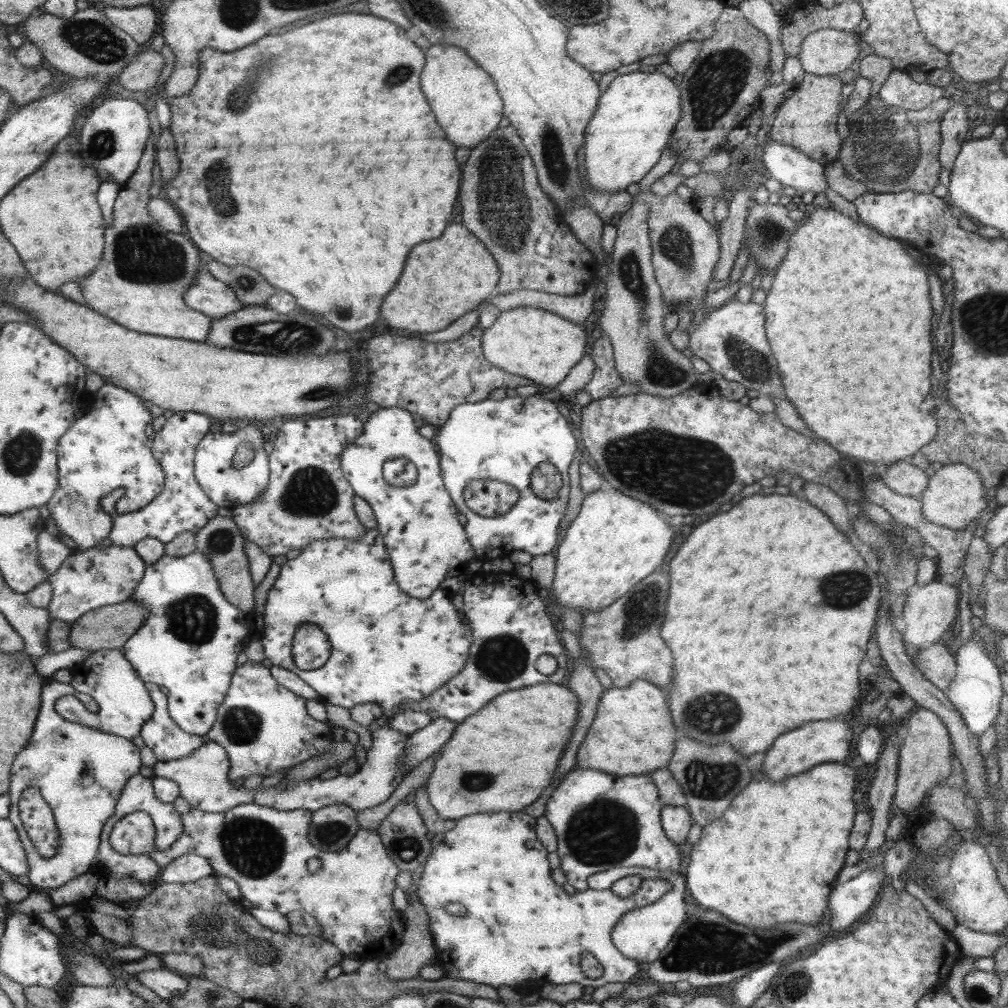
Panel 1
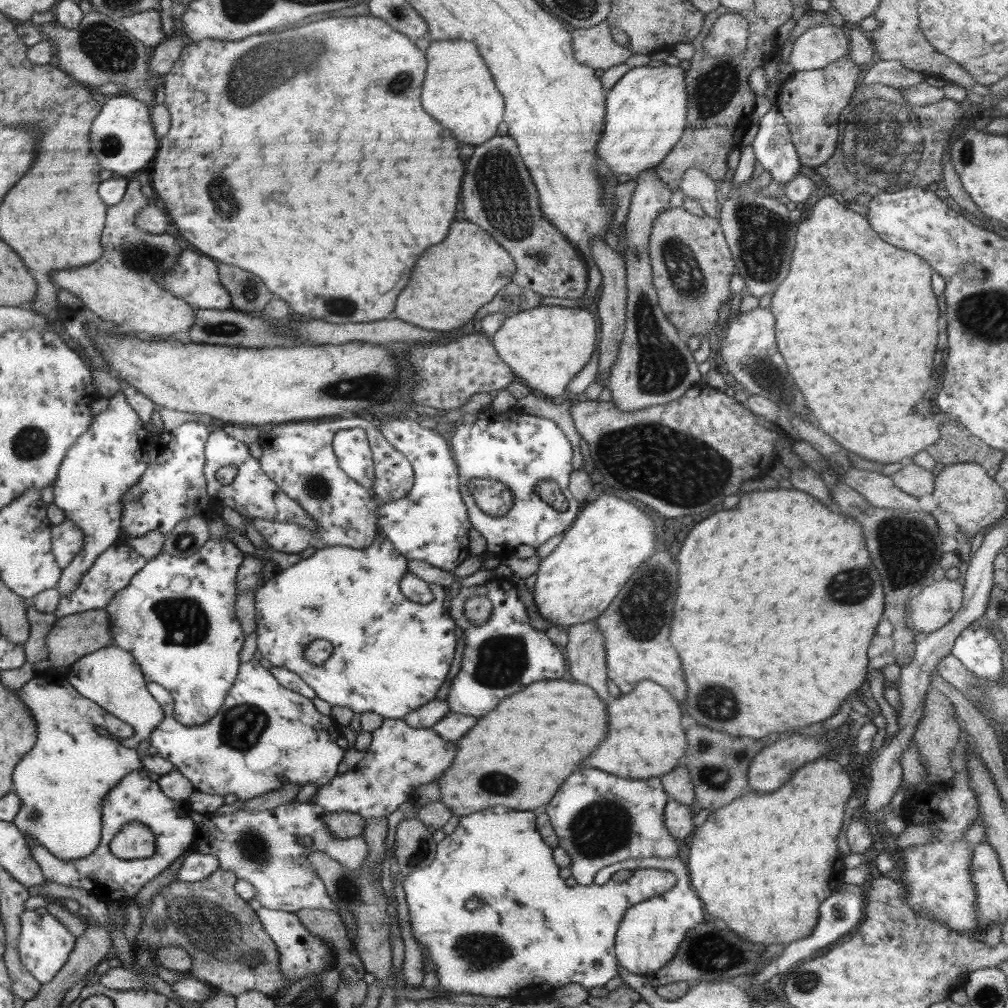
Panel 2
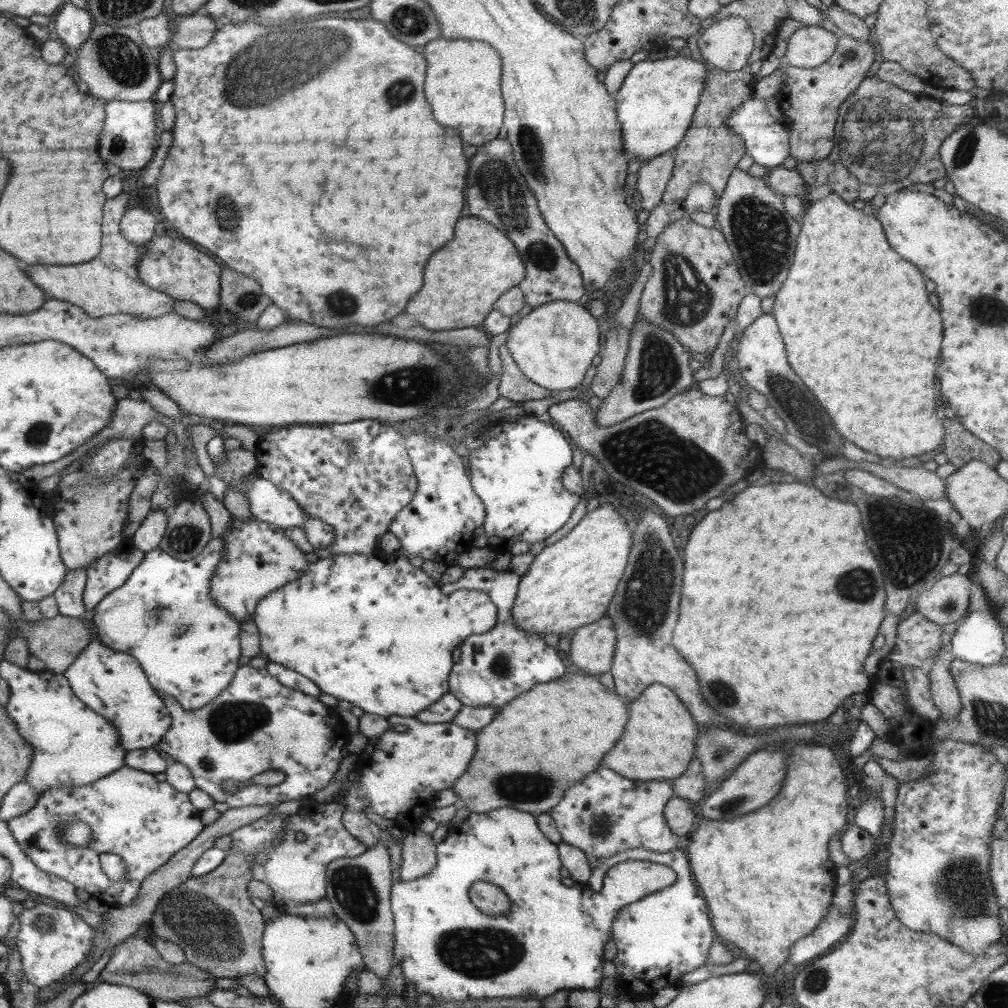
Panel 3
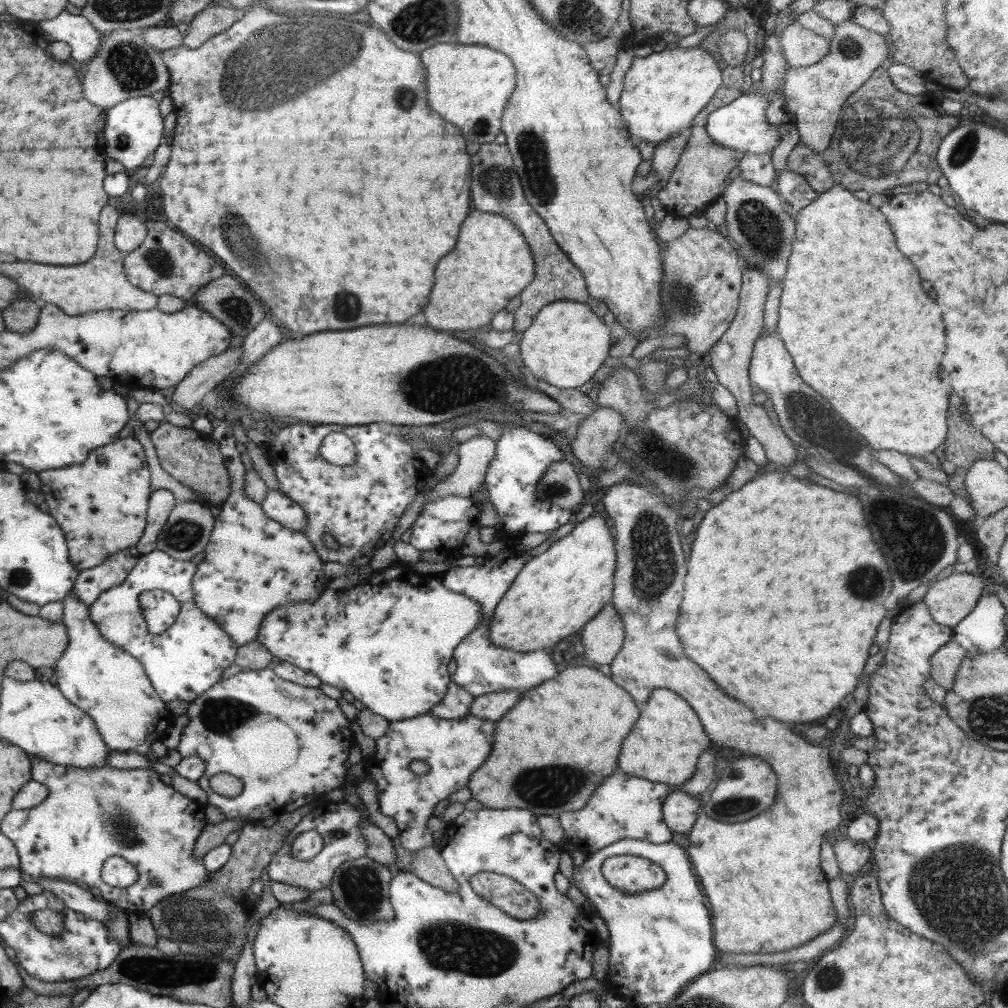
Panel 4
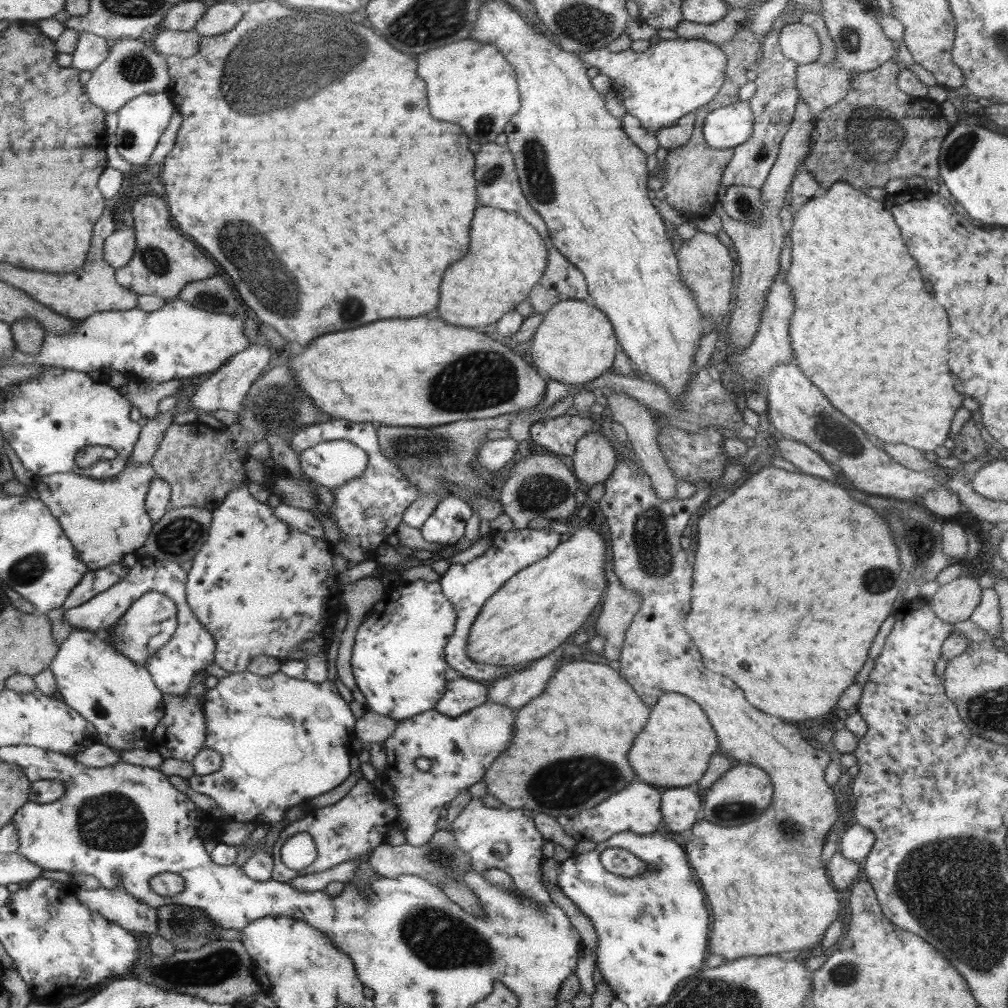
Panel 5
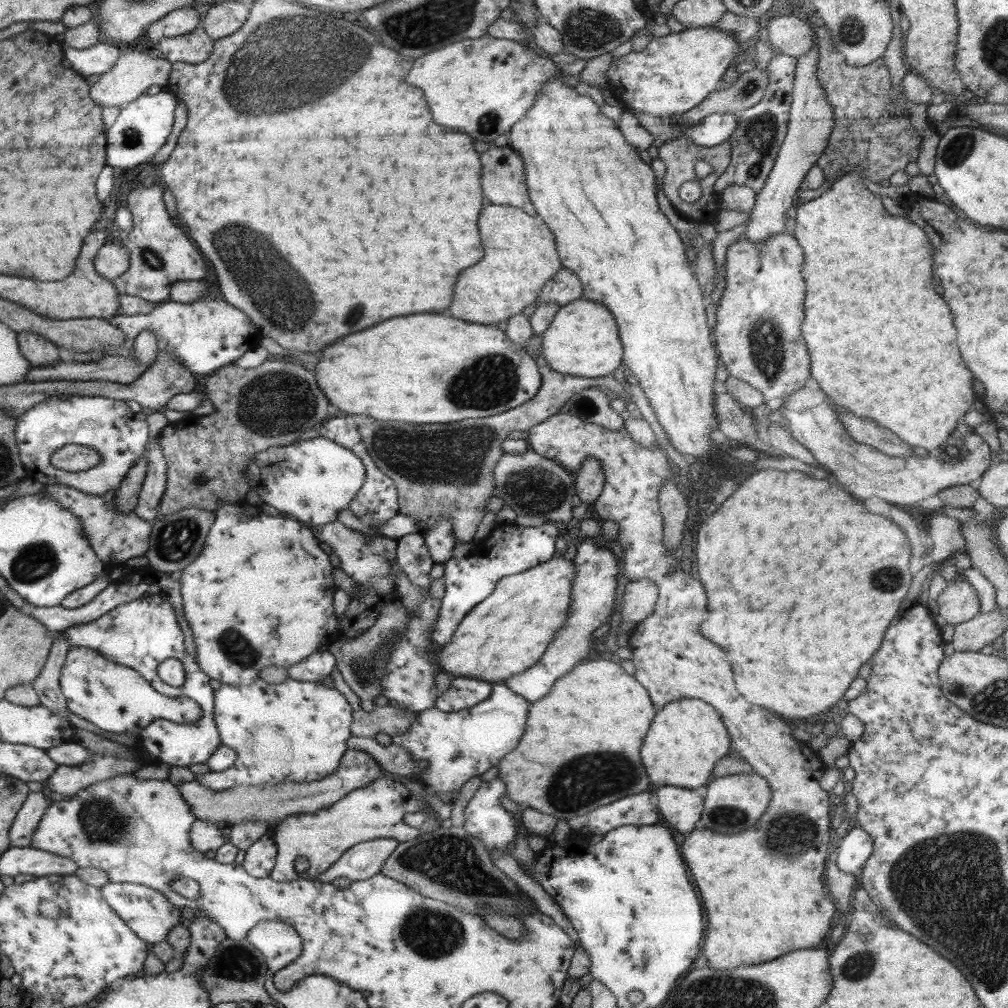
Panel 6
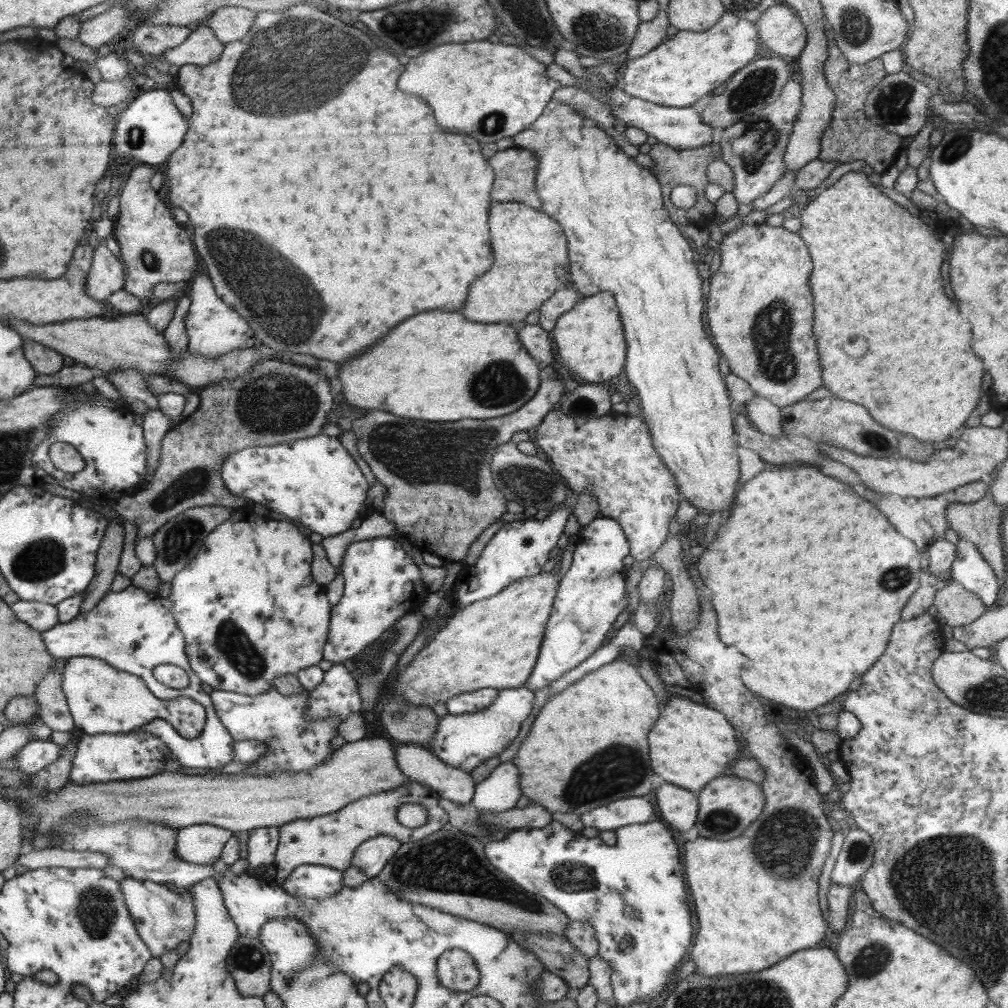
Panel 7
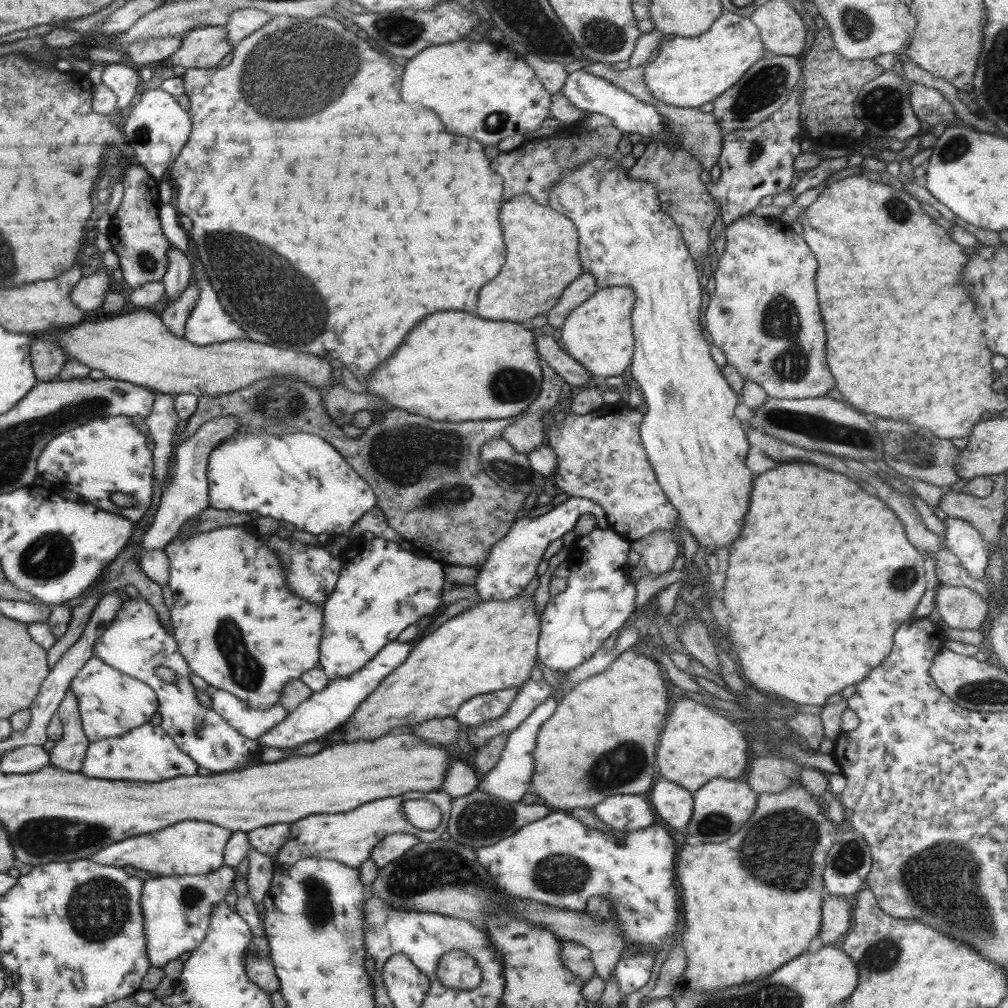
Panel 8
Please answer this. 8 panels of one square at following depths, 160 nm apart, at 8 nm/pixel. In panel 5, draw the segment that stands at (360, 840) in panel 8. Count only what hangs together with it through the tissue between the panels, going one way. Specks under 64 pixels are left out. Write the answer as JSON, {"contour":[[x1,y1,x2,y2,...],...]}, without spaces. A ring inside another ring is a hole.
{"contour":[[362,778,343,799,304,816,302,820,293,820,280,832,272,847,273,871,271,879,290,883,297,876,322,872,341,862,351,861,352,859,368,860,370,851,386,841,387,832,392,828,397,828,398,819,399,814,393,802,380,794,372,782],[299,832,307,832,312,836,317,846,317,857,310,866,297,871,288,868,282,862,281,848,288,838]]}

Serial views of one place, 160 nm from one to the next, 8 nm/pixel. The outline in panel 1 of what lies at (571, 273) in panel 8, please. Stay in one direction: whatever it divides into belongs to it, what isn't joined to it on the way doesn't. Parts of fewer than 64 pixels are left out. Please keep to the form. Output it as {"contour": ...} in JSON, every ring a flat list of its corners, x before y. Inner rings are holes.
{"contour":[[450,224,438,240,412,248,398,284,382,302,380,314,390,326,400,328,399,333,435,333,489,299,499,278,499,266,480,240,462,224]]}

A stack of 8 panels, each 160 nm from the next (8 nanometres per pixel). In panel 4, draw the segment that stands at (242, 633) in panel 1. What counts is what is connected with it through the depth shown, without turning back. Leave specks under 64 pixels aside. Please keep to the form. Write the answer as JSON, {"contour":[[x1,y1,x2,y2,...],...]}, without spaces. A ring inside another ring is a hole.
{"contour":[[155,549,141,556,139,562,134,565,123,584,106,590,89,606,89,617,98,627,100,634,108,642,124,650,124,652,140,662,140,665,144,667,147,676,151,680,156,694,165,703,170,702,170,700,186,700,186,702,191,703,222,678,222,672,234,663,238,651,238,644,231,639,231,636,196,606,194,591,192,591,196,569,196,565,190,561,172,558,168,554],[152,590,162,590,172,594,172,597,181,606,180,617,174,621,174,624,168,630,157,635,151,635,148,632,147,622,144,620,139,603,140,594]]}

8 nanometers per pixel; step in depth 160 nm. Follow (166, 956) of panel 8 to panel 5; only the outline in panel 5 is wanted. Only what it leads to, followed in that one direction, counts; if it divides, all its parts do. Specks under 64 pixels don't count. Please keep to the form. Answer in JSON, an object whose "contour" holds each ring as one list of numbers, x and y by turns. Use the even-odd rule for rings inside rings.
{"contour":[[78,889,75,892,80,902,90,910,100,913,106,920,115,922,124,930,137,934,154,934,158,930,157,910,150,908,126,889]]}

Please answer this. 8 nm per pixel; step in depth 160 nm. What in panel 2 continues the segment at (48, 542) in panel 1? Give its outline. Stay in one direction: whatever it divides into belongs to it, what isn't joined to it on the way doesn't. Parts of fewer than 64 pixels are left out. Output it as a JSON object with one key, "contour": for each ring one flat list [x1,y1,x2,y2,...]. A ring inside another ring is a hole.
{"contour":[[64,519,62,524,54,525,50,530,50,548,56,565,62,570,82,550,82,532,70,519]]}

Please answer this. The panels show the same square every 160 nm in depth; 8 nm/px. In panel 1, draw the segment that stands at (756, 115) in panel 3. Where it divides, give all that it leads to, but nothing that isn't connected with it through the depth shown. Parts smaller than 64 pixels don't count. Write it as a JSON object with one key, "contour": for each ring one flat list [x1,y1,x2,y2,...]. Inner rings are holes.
{"contour":[[771,138,764,146,761,157,768,174,783,186,790,186,798,193,824,193,829,186,821,162,808,158,794,147]]}

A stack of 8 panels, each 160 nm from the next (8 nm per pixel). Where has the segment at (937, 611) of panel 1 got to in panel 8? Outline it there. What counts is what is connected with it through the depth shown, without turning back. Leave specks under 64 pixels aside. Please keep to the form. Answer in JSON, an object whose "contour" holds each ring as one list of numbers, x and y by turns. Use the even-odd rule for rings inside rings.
{"contour":[[941,584,936,588,935,610,946,624,956,630,977,630,985,627,988,605,977,592,964,586]]}

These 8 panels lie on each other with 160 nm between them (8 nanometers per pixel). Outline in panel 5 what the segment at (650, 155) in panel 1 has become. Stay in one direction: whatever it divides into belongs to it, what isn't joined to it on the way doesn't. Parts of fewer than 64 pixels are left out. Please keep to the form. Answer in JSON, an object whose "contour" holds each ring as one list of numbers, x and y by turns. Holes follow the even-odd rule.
{"contour":[[661,39,645,52,592,50,580,53,587,68,597,68,611,80,611,92,622,98,626,111,633,114,648,132,672,126,689,112,696,112,714,100,726,78,727,57,717,45,700,39]]}

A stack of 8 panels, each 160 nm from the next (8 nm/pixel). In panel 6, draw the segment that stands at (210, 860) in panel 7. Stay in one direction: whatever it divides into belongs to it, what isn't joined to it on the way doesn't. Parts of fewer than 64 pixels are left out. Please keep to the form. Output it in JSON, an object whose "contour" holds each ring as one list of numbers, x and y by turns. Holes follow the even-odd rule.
{"contour":[[198,819,191,826,190,840,192,846,200,852,218,850,229,841,231,825,225,822,210,822]]}

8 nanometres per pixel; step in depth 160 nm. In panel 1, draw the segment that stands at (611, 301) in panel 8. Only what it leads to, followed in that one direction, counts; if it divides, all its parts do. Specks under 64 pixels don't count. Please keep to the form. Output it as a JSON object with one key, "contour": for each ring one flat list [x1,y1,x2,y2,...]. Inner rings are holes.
{"contour":[[521,307,501,312,481,338,484,356,498,368,530,379,543,389,555,389,570,369,580,362,586,350,583,325,568,322,554,313,535,307]]}

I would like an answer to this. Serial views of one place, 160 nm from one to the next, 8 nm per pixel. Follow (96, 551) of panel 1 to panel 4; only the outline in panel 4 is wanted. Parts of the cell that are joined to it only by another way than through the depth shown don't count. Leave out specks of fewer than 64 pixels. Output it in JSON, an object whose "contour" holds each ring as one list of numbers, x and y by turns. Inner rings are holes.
{"contour":[[135,547,118,550,100,565,79,571,73,585,77,600,90,606,106,590,123,584,141,556]]}

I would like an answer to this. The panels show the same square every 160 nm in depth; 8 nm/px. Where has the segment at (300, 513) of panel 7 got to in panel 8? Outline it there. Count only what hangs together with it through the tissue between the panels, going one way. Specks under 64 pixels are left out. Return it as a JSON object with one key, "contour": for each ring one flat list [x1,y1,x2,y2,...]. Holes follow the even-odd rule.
{"contour":[[288,433,279,437,273,434,240,435,224,440,211,451,207,464,209,506,234,512,258,512,274,520,286,520,298,530,309,534,342,536,375,507,376,497,371,486,342,458,342,455,317,434]]}

